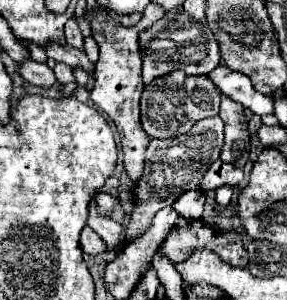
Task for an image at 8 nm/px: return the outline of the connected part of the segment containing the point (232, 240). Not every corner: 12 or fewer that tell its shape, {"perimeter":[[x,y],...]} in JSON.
{"perimeter":[[179,216],[159,254],[171,264],[209,248],[223,262],[247,268],[235,228]]}

